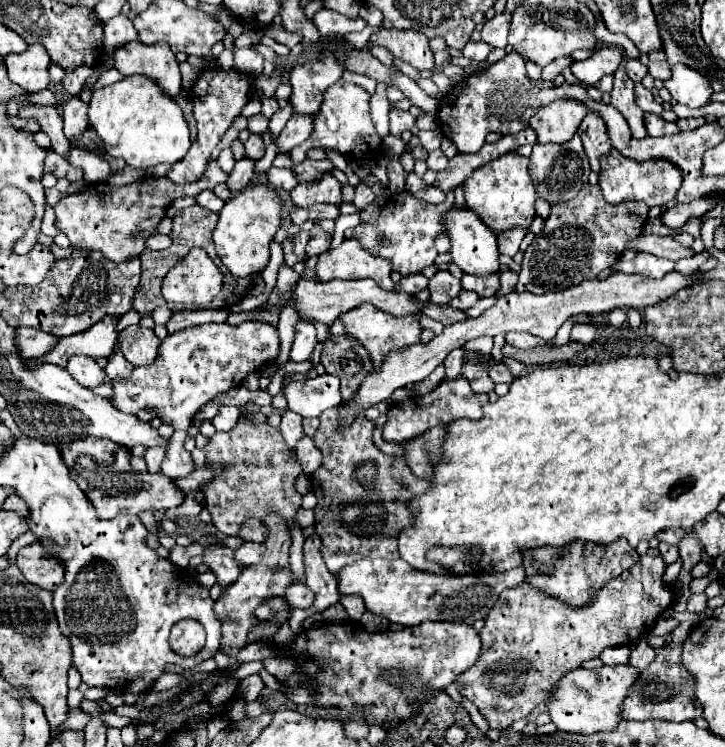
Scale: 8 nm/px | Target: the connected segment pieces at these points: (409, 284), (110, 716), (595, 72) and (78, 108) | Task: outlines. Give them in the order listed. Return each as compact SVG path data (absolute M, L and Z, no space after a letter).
M409 274L409 276L403 276L403 278L401 278L397 290L407 292L407 294L413 296L413 294L417 294L419 290L427 288L427 284L429 284L429 278L427 278L427 276L423 276L423 274Z
M103 710L99 715L109 727L122 729L124 726L131 723L131 719L129 717L119 716L107 710Z
M605 46L605 48L599 48L591 58L581 60L581 62L573 62L571 72L577 76L579 82L597 84L603 76L615 74L621 60L623 60L623 54L619 48Z
M77 96L65 102L63 106L63 120L65 120L65 136L69 142L81 138L87 130L87 104L81 102Z

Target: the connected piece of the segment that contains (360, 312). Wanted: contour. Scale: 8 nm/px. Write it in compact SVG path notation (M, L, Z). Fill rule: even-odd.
M361 304L359 308L353 308L349 312L345 312L341 316L341 320L345 322L345 330L355 336L365 348L367 352L373 356L373 364L377 366L385 354L393 348L405 348L409 344L417 344L421 340L421 324L417 316L405 316L405 318L397 318L389 312L381 312L379 308L375 308L373 304Z

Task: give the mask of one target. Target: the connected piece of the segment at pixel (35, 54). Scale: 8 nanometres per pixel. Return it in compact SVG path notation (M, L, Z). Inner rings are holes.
M41 44L29 46L21 54L5 56L5 66L9 72L9 80L19 84L27 92L39 92L49 86L49 66L51 58Z

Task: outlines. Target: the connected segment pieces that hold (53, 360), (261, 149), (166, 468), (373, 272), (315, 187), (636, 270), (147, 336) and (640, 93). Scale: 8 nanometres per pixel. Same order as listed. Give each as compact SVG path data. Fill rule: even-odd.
M105 316L105 320L99 320L85 332L59 338L59 342L45 356L31 358L31 360L27 360L27 364L33 366L33 364L49 362L49 364L57 364L57 366L65 368L69 356L75 356L75 354L83 354L83 356L91 356L91 358L97 358L97 356L107 358L117 342L115 326L117 326L117 320L111 316Z
M251 134L249 140L245 142L245 156L251 158L251 160L261 160L265 154L265 146L263 146L263 140L261 136L257 134Z
M175 432L171 436L171 446L169 446L163 466L161 466L161 472L169 478L183 478L195 470L195 462L191 458L191 454L183 448L185 436L187 436L187 432Z
M343 240L343 244L337 246L335 250L321 254L315 272L321 282L329 282L335 278L341 280L373 278L383 290L395 290L389 260L371 256L365 248L361 248L357 240Z
M331 172L323 176L323 180L313 184L297 184L291 192L291 200L295 206L309 208L313 204L341 204L341 184L335 180Z
M637 254L631 262L617 262L617 266L613 270L625 272L625 274L641 274L641 276L649 276L649 278L661 278L667 272L671 272L675 268L673 262L669 260L661 260L657 256L649 256L649 254Z
M129 326L127 330L121 332L121 350L127 362L133 366L147 366L153 364L157 358L157 348L161 340L155 336L153 330L143 328L143 326Z
M641 82L635 84L635 98L637 98L637 104L639 104L639 108L641 108L643 112L653 112L653 114L657 114L657 116L663 114L663 106L655 102L651 90L647 90Z

